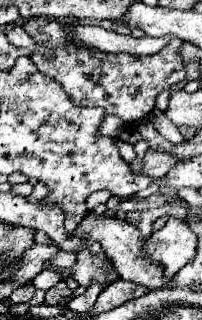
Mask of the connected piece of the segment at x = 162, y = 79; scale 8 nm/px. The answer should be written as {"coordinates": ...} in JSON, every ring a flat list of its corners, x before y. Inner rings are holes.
{"coordinates":[[34,18,24,22,24,30,34,40,38,40,40,44,44,44,54,52,56,56,54,60,46,60,42,54,32,54,32,62,38,66,42,74,58,80,76,106,102,106,108,114,116,114,128,126,136,126,142,122,142,118,147,118,155,106,156,94,160,94,164,88,170,88,186,80,182,40,178,38,174,38,160,54,154,56,130,56,130,54,114,56,80,48,66,52,62,44,66,40,68,26,58,20],[106,70,116,70,116,72,106,72]]}

